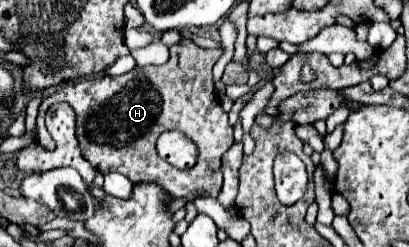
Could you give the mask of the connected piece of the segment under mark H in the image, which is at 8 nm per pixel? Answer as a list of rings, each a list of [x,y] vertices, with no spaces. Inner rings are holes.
[[[182,41],[172,47],[170,61],[160,67],[136,67],[118,77],[98,75],[68,83],[42,101],[36,119],[36,141],[42,147],[52,147],[44,115],[50,105],[66,101],[76,111],[76,135],[82,155],[98,171],[122,173],[132,183],[156,181],[174,197],[184,197],[194,191],[204,191],[204,197],[218,197],[222,189],[220,157],[234,143],[234,127],[228,121],[228,113],[220,107],[212,81],[212,67],[220,55],[222,49],[202,49],[192,41]],[[172,129],[186,133],[198,145],[198,163],[188,171],[172,167],[156,153],[158,135]]]

